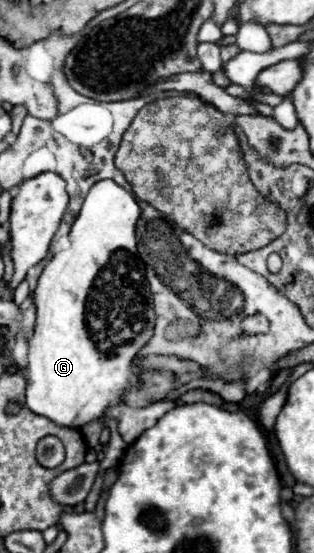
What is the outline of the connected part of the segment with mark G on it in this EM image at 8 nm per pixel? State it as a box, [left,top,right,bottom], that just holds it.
[25,180,155,511]

